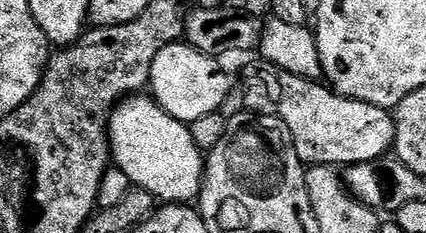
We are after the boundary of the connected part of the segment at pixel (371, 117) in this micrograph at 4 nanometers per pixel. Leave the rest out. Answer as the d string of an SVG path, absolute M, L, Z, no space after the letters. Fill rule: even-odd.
M256 59L253 65L248 65L244 69L244 101L251 112L258 113L262 117L276 117L282 123L286 123L294 139L294 151L298 151L298 159L308 167L313 165L347 167L367 161L377 161L396 143L396 123L389 110L365 101L341 97L327 84L290 75L290 71L282 71L263 59Z

